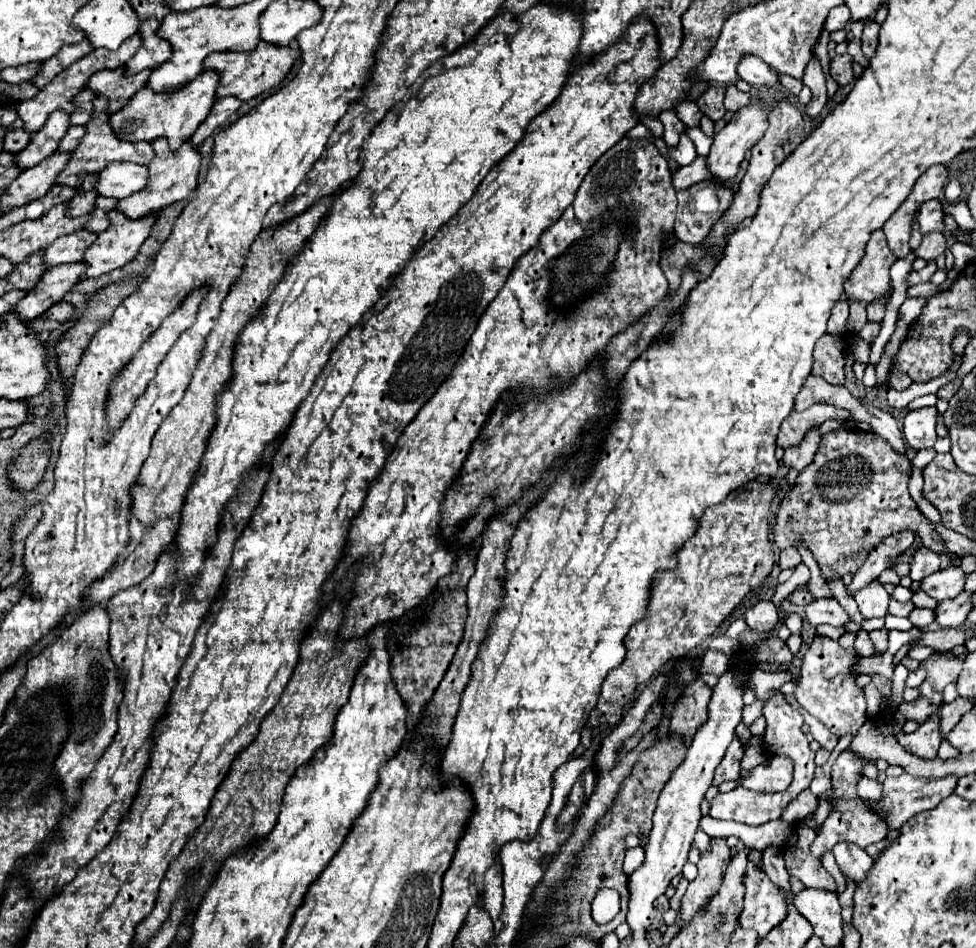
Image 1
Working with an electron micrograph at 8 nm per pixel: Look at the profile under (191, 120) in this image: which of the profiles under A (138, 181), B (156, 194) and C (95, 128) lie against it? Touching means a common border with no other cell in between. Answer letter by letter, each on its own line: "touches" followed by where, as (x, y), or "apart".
A: apart
B: touches (168, 142)
C: touches (122, 138)

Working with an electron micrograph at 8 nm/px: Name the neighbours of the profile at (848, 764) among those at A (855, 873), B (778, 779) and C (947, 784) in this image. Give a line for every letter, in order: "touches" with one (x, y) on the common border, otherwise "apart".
A: touches (847, 842)
B: apart
C: touches (877, 814)

